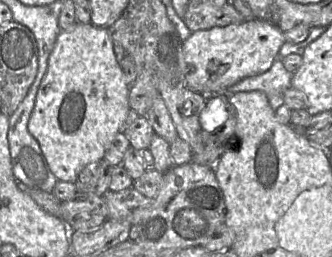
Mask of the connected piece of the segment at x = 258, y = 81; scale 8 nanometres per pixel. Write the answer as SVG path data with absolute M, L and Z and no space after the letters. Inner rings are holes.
M277 58L268 71L244 78L229 87L227 96L237 92L262 91L271 108L276 111L284 104L284 92L291 87L292 77L293 73L283 66L282 59Z

